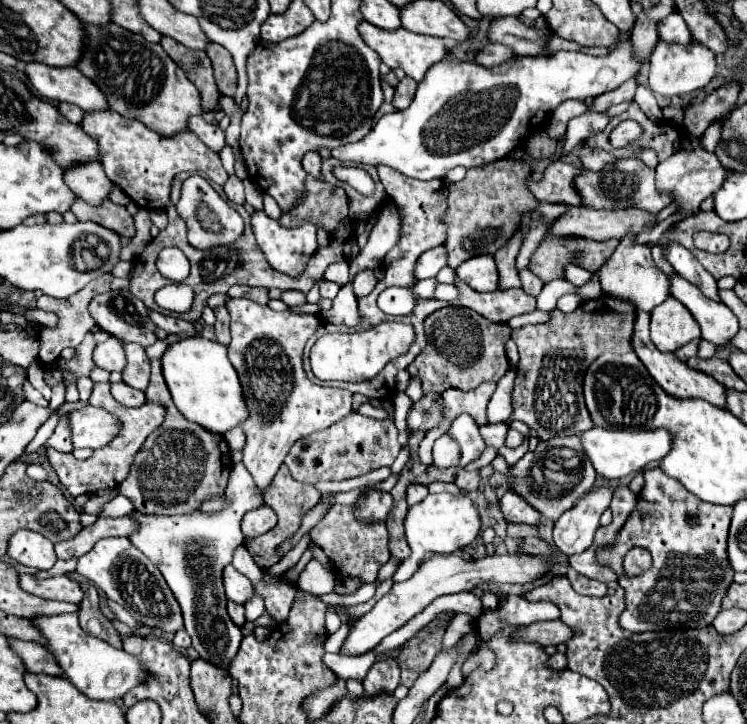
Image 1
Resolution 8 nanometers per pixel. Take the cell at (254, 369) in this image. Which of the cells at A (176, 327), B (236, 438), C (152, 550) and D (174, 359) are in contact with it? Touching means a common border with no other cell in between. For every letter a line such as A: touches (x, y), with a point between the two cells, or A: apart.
A: apart
B: touches (244, 435)
C: touches (252, 479)
D: touches (240, 385)

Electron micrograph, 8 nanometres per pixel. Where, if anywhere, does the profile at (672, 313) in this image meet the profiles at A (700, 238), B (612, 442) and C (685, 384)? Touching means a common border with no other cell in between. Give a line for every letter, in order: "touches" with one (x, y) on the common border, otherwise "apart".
A: apart
B: apart
C: touches (652, 340)

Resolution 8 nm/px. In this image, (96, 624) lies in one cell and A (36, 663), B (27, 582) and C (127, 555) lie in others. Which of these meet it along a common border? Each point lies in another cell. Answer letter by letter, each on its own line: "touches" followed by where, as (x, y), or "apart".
A: apart
B: touches (82, 593)
C: touches (94, 585)

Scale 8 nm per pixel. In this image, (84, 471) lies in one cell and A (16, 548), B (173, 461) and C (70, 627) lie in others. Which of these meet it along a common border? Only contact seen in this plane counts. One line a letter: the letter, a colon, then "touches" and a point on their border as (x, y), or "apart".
A: apart
B: touches (146, 438)
C: apart

